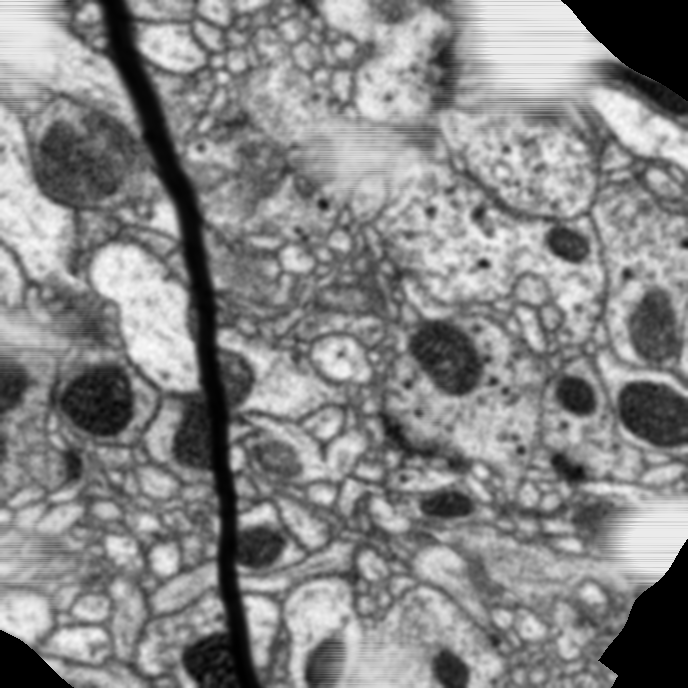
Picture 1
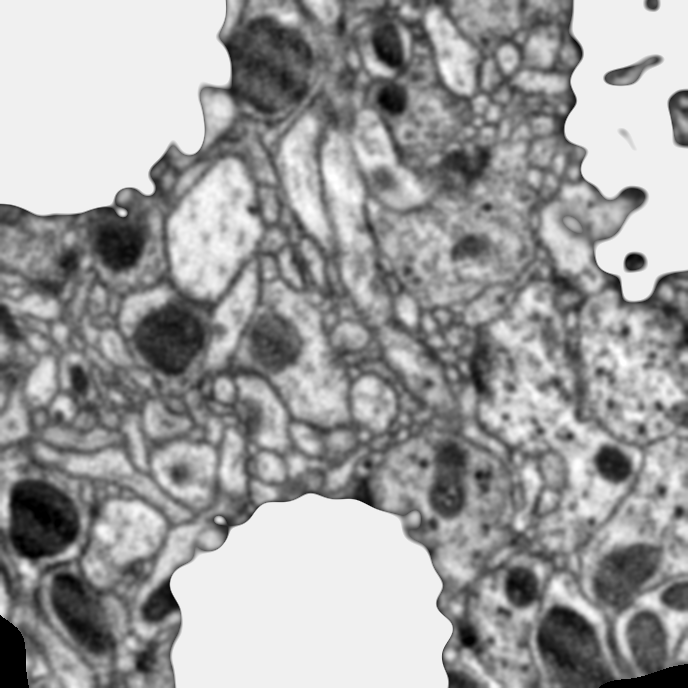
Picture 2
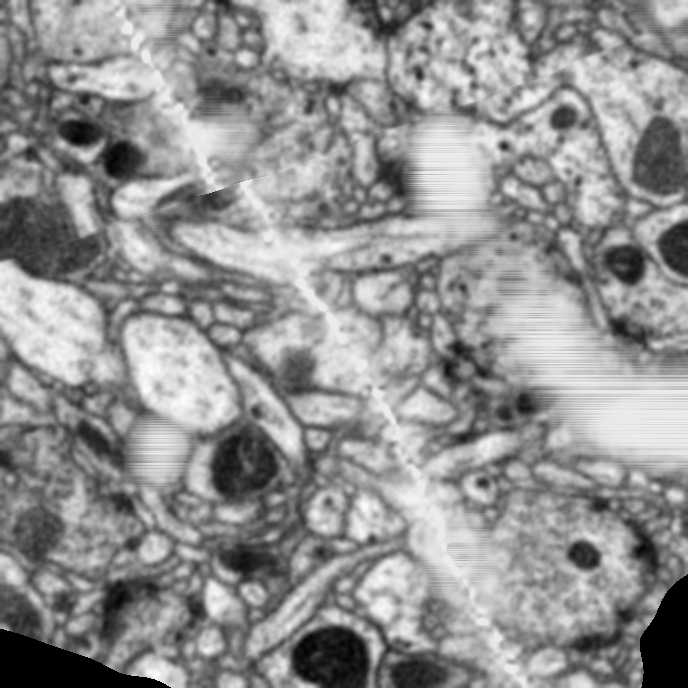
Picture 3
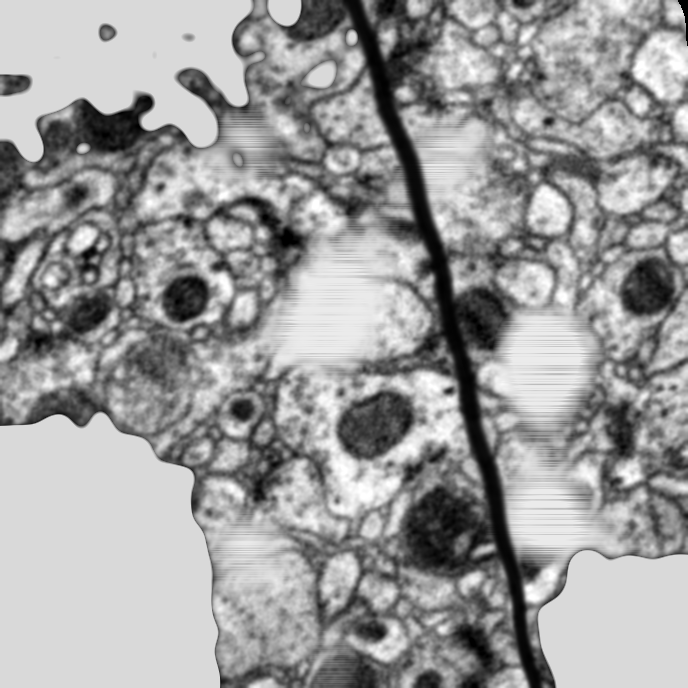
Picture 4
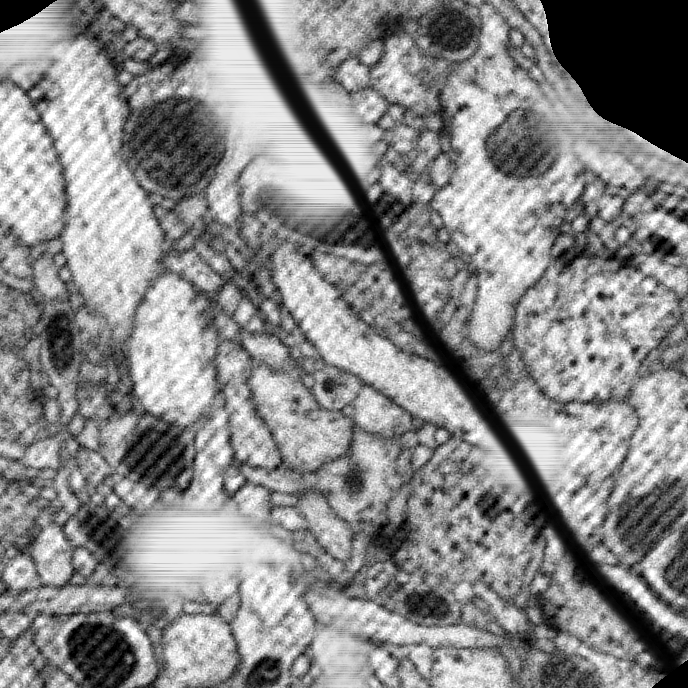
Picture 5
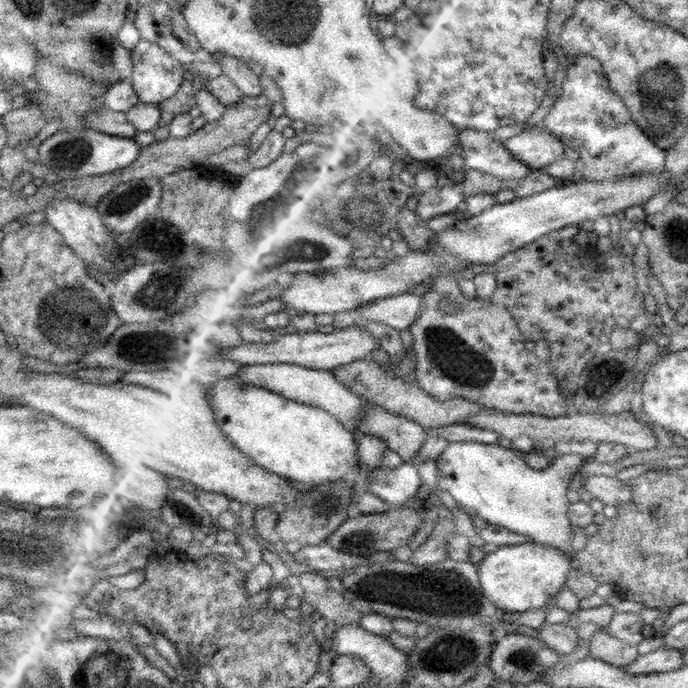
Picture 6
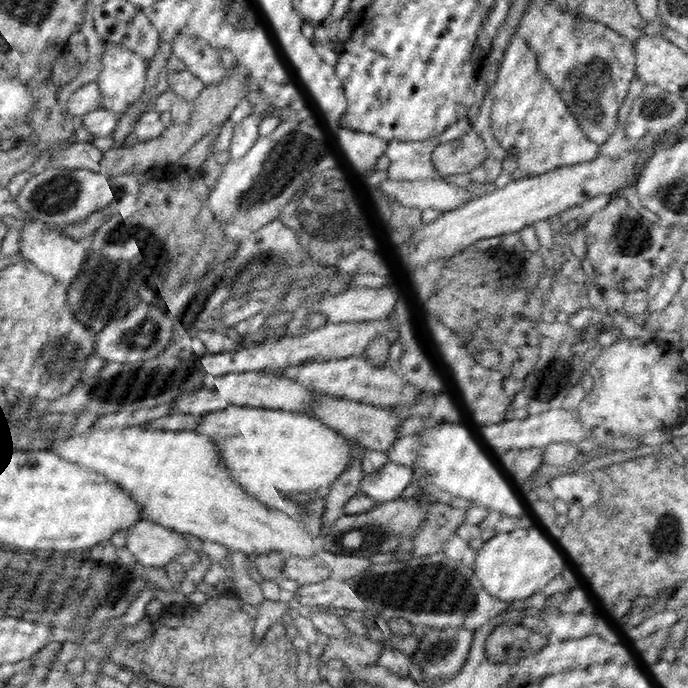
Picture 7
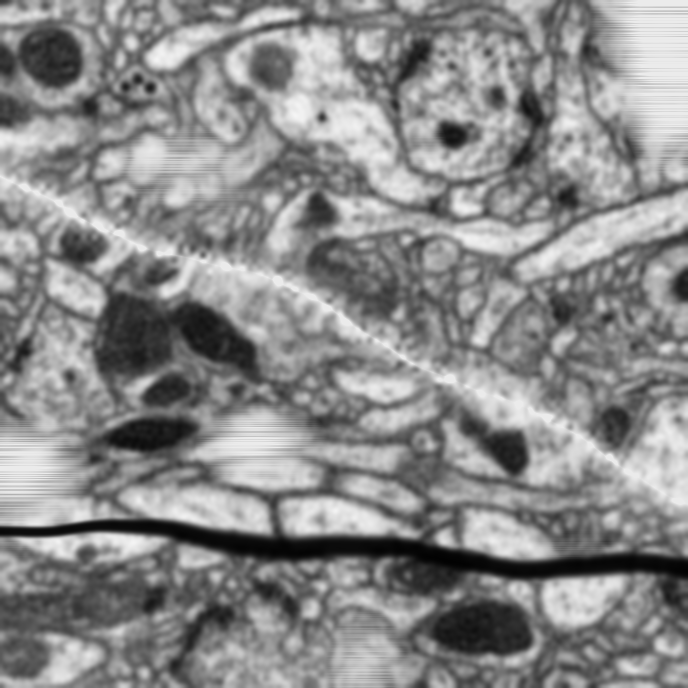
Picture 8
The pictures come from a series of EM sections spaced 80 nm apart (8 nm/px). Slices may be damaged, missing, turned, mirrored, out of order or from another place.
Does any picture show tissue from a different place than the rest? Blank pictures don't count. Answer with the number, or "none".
4

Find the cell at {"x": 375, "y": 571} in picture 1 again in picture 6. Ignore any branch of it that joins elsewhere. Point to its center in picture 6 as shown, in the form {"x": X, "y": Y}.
{"x": 608, "y": 491}

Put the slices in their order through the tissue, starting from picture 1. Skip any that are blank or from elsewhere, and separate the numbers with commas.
1, 2, 3, 5, 6, 7, 8

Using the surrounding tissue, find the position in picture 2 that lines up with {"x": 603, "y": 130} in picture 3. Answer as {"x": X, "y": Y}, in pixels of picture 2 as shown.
{"x": 624, "y": 504}

